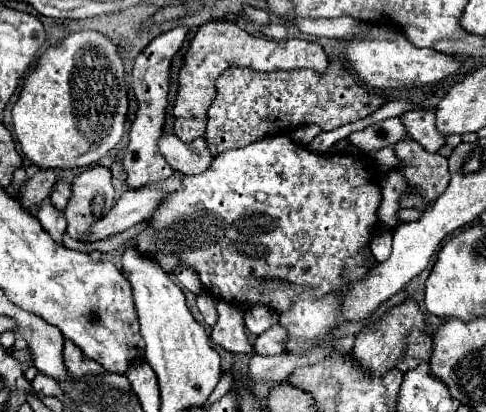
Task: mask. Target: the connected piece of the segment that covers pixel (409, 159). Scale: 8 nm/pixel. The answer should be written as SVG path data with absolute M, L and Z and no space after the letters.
M413 139L399 141L399 145L393 145L393 151L401 161L397 169L409 179L413 187L417 187L417 193L427 197L427 203L433 203L445 191L451 179L447 157L425 151Z

